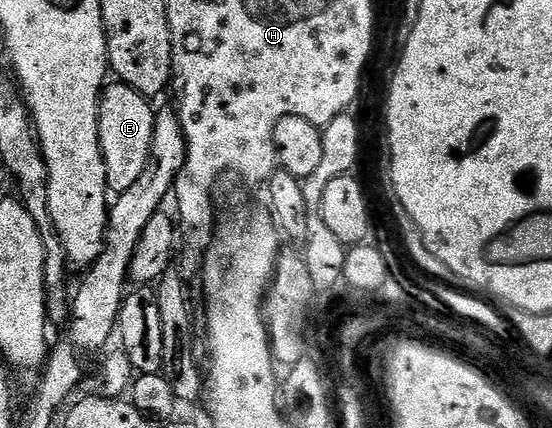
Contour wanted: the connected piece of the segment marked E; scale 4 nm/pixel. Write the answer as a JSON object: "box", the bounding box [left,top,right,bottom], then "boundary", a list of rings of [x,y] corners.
{"box":[98,83,156,195],"boundary":[[[121,83],[105,86],[102,102],[98,104],[98,126],[100,127],[100,147],[104,155],[106,168],[106,187],[111,194],[117,195],[128,191],[140,175],[152,151],[154,118],[156,109],[147,98],[141,97],[135,89]]]}

